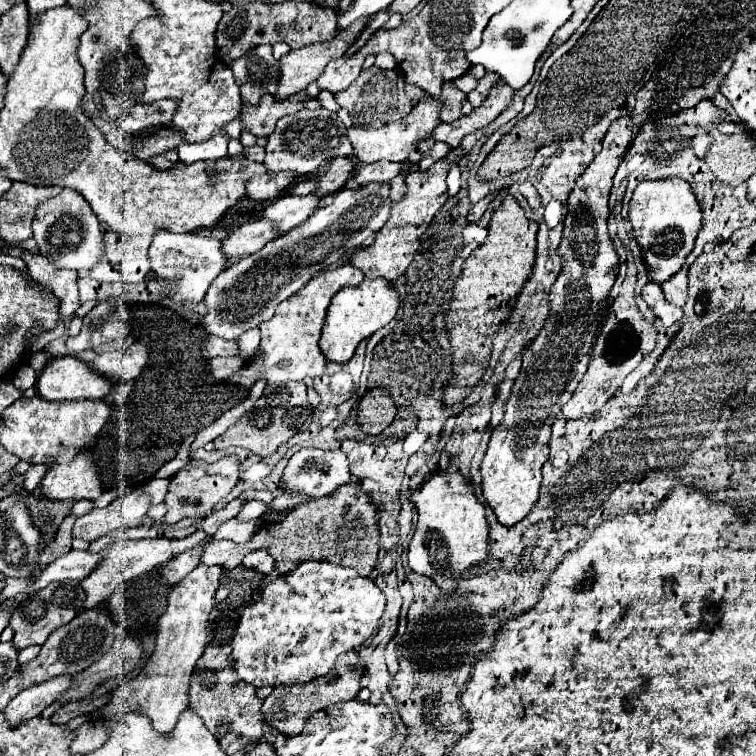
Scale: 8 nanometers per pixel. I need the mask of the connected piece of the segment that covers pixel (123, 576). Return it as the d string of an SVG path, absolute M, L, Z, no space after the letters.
M196 530L192 536L188 538L182 538L182 540L168 540L168 538L144 538L144 540L128 540L126 544L114 544L112 548L108 550L102 550L102 564L88 576L80 582L80 586L86 590L88 594L88 600L84 602L84 608L94 608L98 606L100 602L104 602L110 594L114 594L118 590L120 584L132 580L132 578L138 578L150 570L154 570L156 566L160 564L166 564L168 560L176 558L178 554L198 546L198 544L204 544L208 540L208 534L204 530Z

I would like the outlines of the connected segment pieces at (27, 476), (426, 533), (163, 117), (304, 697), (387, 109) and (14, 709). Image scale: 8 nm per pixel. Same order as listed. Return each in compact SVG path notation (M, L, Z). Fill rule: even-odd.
M32 464L32 468L24 474L24 487L29 492L32 492L32 490L40 484L42 476L44 476L47 471L48 467L45 464Z
M454 462L440 466L418 490L414 490L412 500L418 508L418 526L408 548L408 566L416 574L432 578L444 594L452 596L462 574L488 558L490 524L484 516L484 506L474 496L470 480L458 474Z
M158 100L152 104L138 104L134 108L130 108L128 116L118 120L118 126L124 132L138 132L146 126L152 124L170 124L170 118L174 116L174 110L178 108L178 102L170 102L170 100Z
M350 650L336 660L336 666L328 674L324 674L322 678L314 678L314 682L306 682L306 686L276 686L262 704L264 720L266 720L266 724L280 730L282 734L296 736L304 728L304 722L314 712L322 710L330 704L336 704L336 702L354 700L360 692L362 674L364 674L364 666L360 662L360 656L354 650Z
M378 66L366 68L360 72L360 76L342 92L334 94L336 102L348 110L352 122L360 128L378 128L384 126L390 116L396 110L396 100L398 100L398 90L396 90L396 80L398 80L398 72L396 70L382 70Z
M56 676L56 678L50 678L48 682L22 690L18 694L18 698L14 698L4 708L4 714L6 714L6 720L10 722L10 726L18 726L24 720L40 716L42 710L48 708L50 704L54 704L54 698L58 698L58 694L62 694L62 690L66 690L66 686L70 686L70 678L72 676Z

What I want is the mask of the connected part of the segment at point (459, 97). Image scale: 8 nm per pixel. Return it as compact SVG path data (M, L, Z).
M446 82L442 88L444 98L444 110L442 110L442 122L454 122L462 116L462 102L466 100L466 94L460 92L452 82Z

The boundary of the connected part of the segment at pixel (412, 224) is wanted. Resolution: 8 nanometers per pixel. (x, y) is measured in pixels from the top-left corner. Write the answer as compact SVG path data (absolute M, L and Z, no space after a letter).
M454 148L450 150L450 154L436 162L434 166L430 166L428 170L416 170L410 172L406 176L406 186L408 186L408 194L406 198L402 198L400 202L394 202L392 206L392 214L390 220L386 222L386 226L378 232L376 242L364 250L358 250L356 254L350 256L350 264L354 264L356 268L360 268L366 278L386 278L386 280L394 280L400 278L406 268L410 266L410 262L414 260L414 254L420 246L420 236L426 232L426 228L430 226L434 214L440 210L440 206L448 200L446 194L446 174L452 168L452 164L458 164L458 160L464 156L462 148Z

